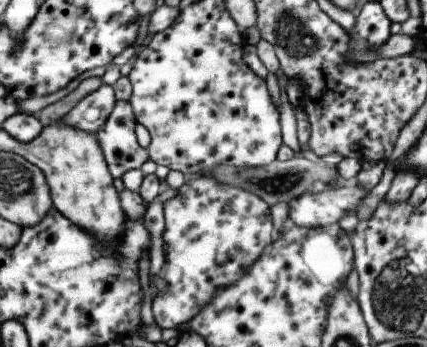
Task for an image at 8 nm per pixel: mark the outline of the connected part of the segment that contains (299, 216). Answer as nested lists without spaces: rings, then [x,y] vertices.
[[[340,187],[336,189],[322,190],[321,192],[304,191],[295,200],[287,202],[287,218],[292,221],[292,225],[304,228],[316,228],[337,223],[344,215],[354,214],[358,202],[366,195],[360,187],[354,188]]]

